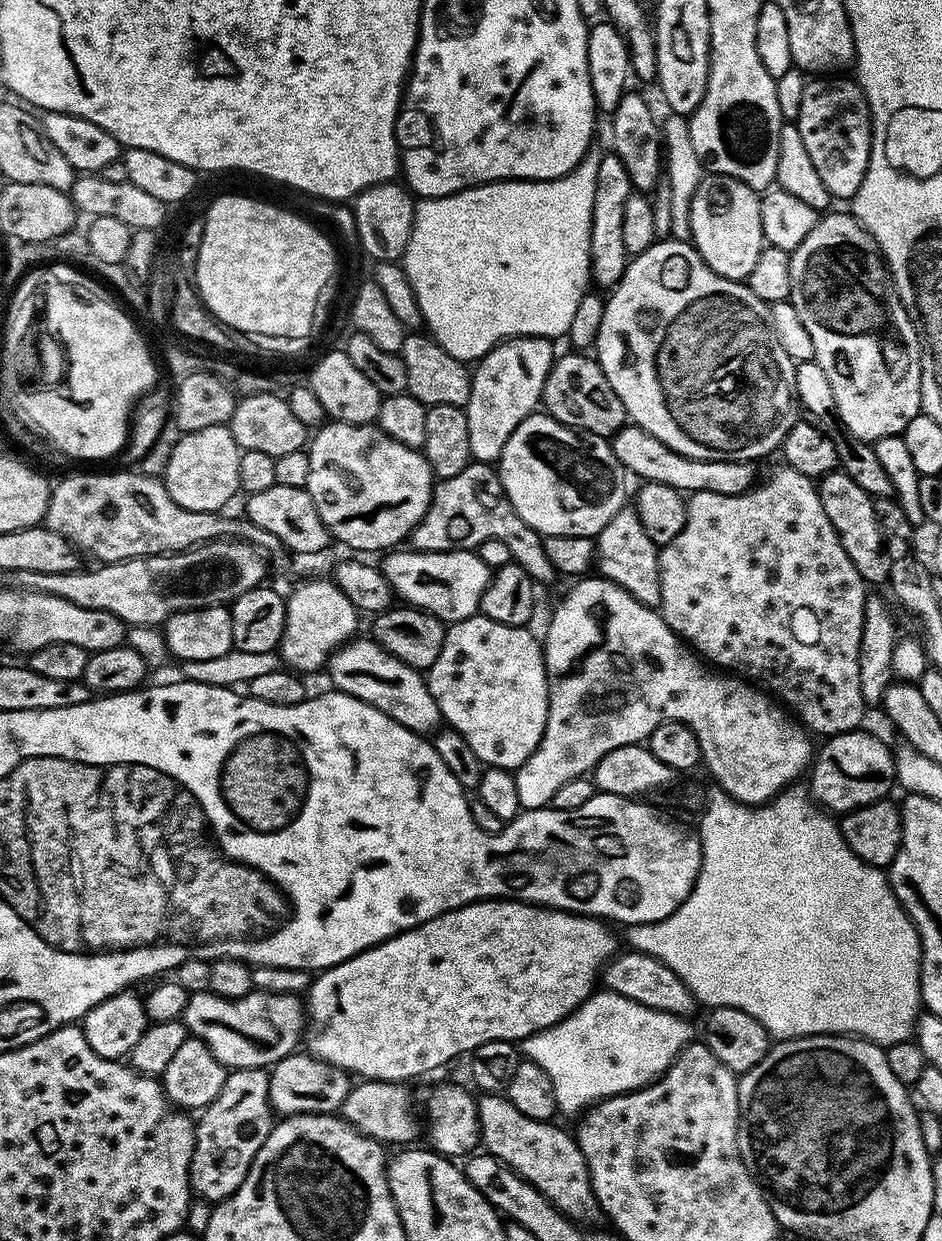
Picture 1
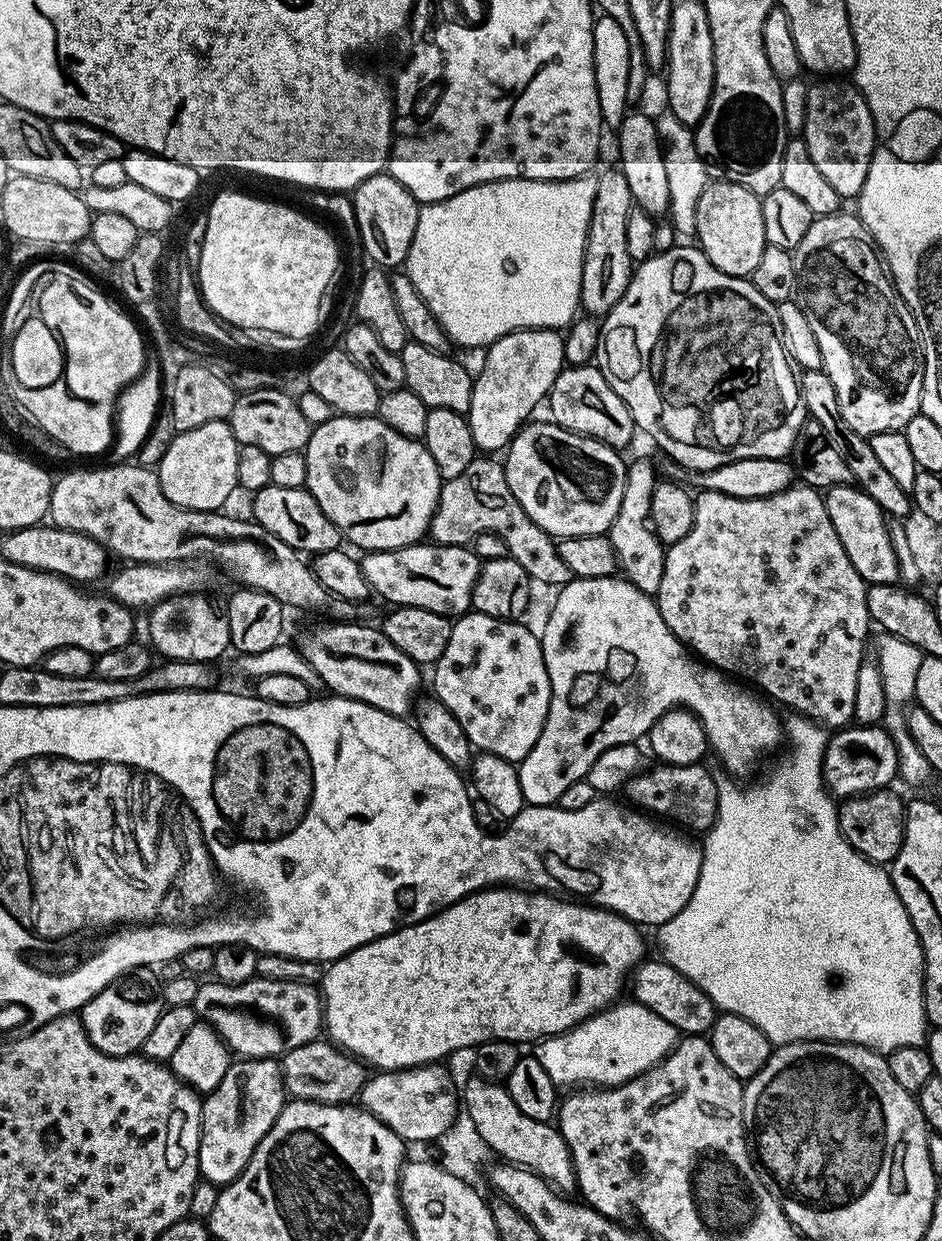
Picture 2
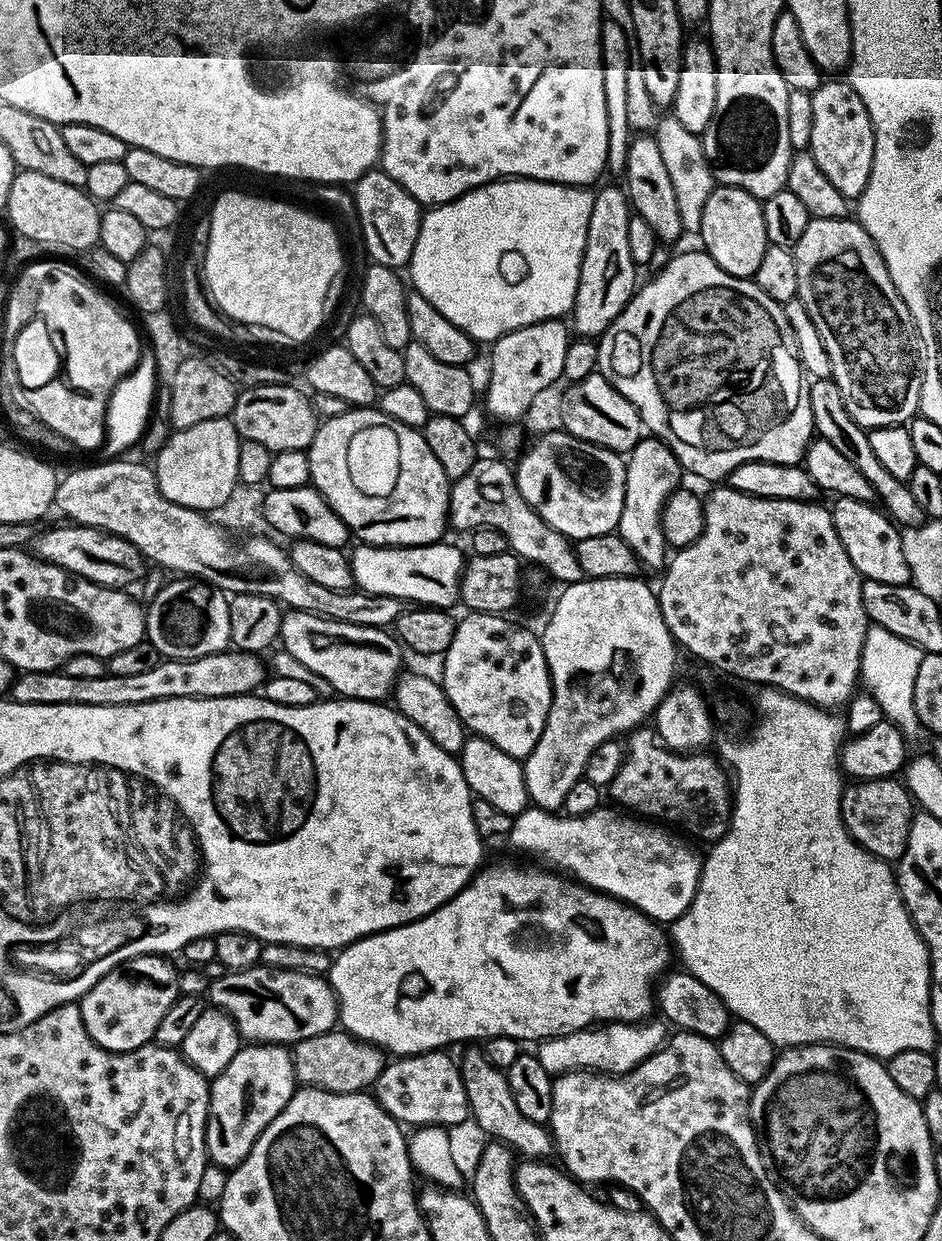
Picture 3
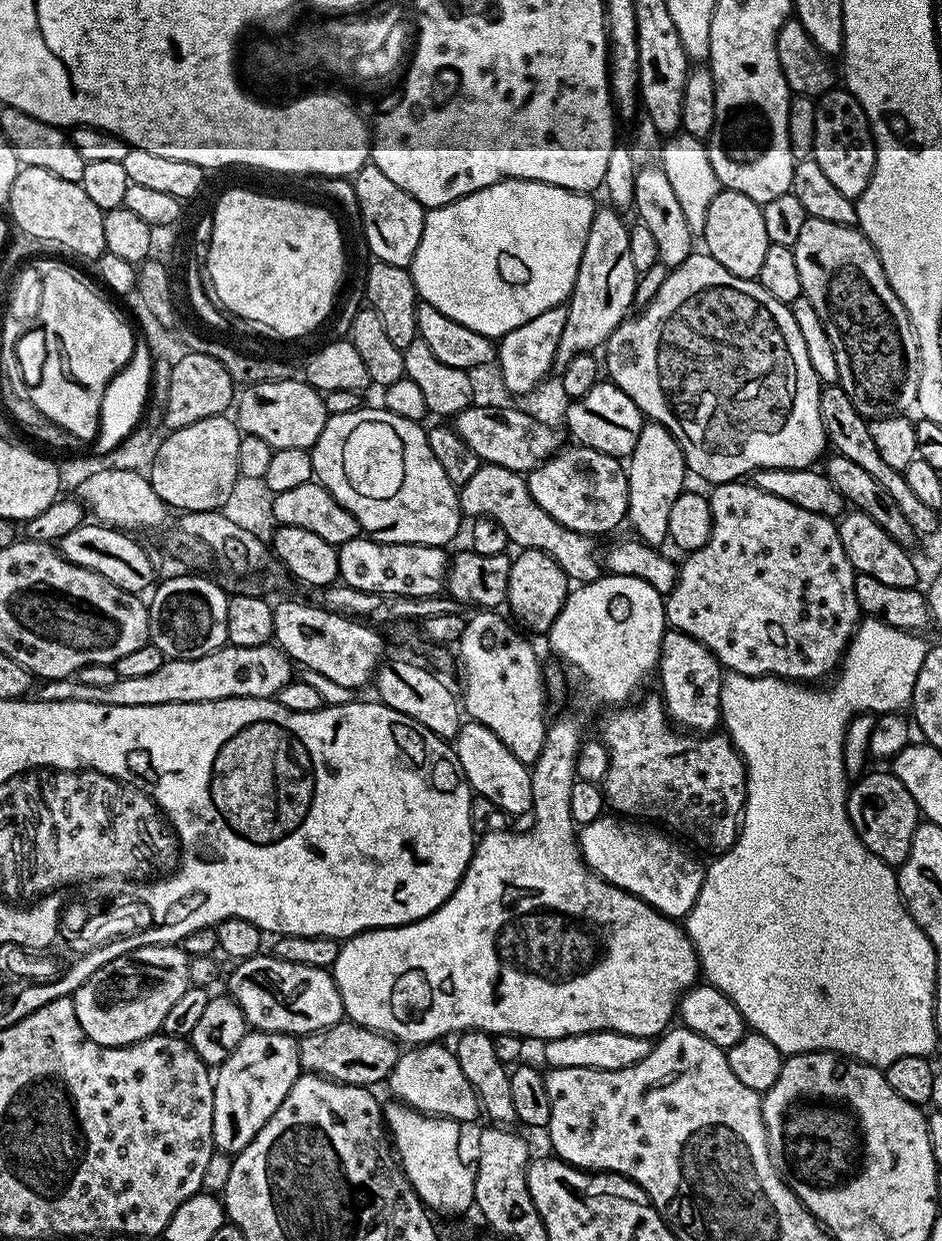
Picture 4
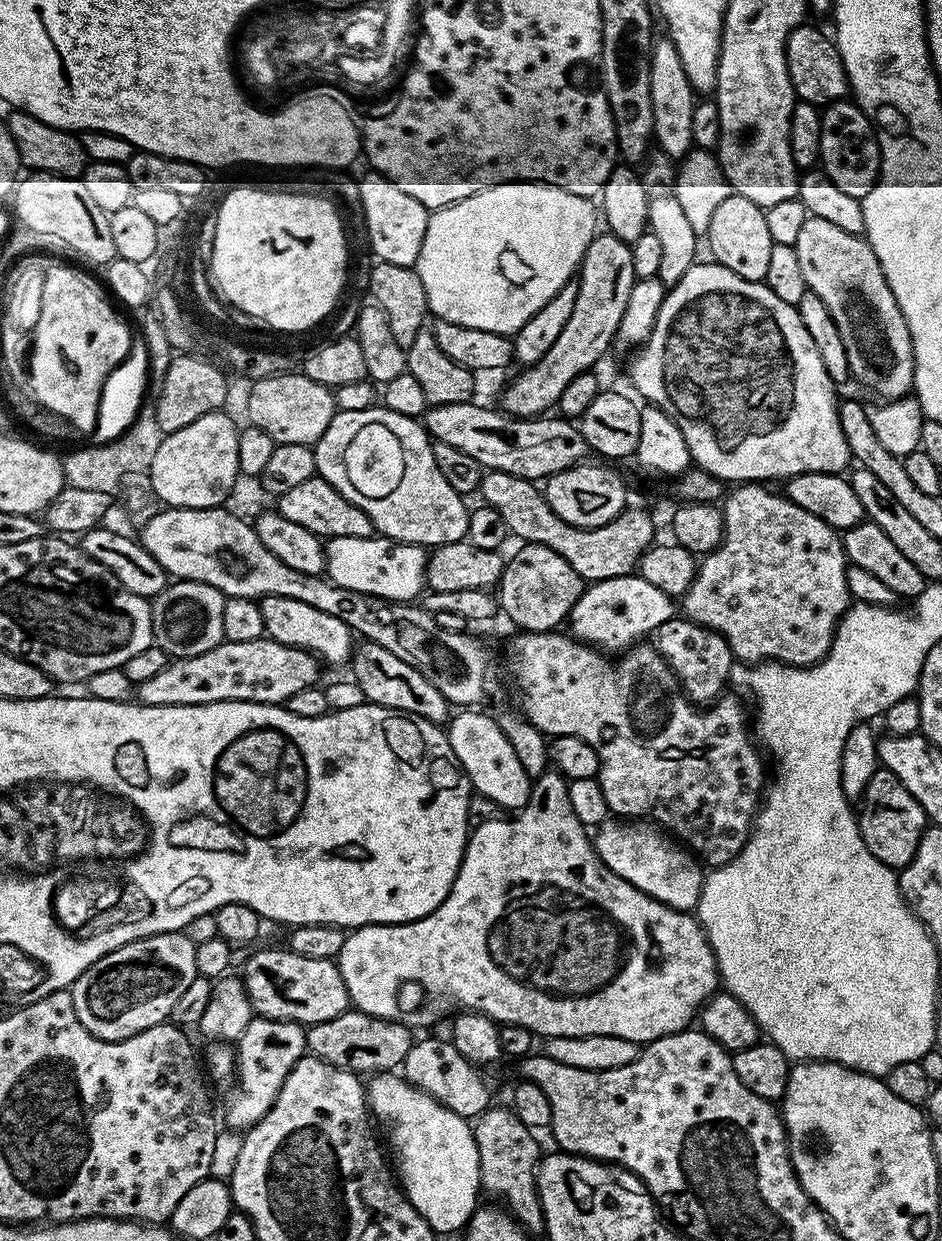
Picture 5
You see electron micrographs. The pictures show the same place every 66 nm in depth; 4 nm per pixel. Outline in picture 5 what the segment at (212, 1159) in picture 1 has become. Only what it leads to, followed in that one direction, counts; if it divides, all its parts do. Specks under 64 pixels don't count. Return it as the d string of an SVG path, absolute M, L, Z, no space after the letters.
M256 1016L246 1026L239 1040L234 1044L234 1081L236 1085L228 1096L228 1109L222 1112L229 1129L247 1130L253 1128L282 1090L282 1082L290 1074L294 1065L306 1055L308 1047L305 1025L289 1020L271 1020L265 1016Z

